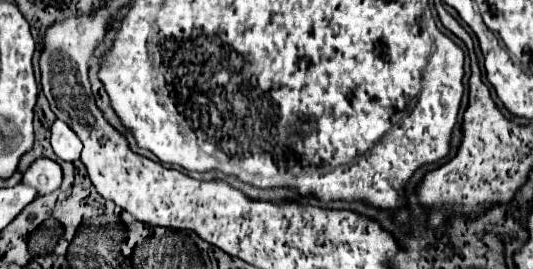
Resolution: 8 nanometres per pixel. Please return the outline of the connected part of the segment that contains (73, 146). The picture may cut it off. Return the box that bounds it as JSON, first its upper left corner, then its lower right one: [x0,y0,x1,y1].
[51,119,81,161]

